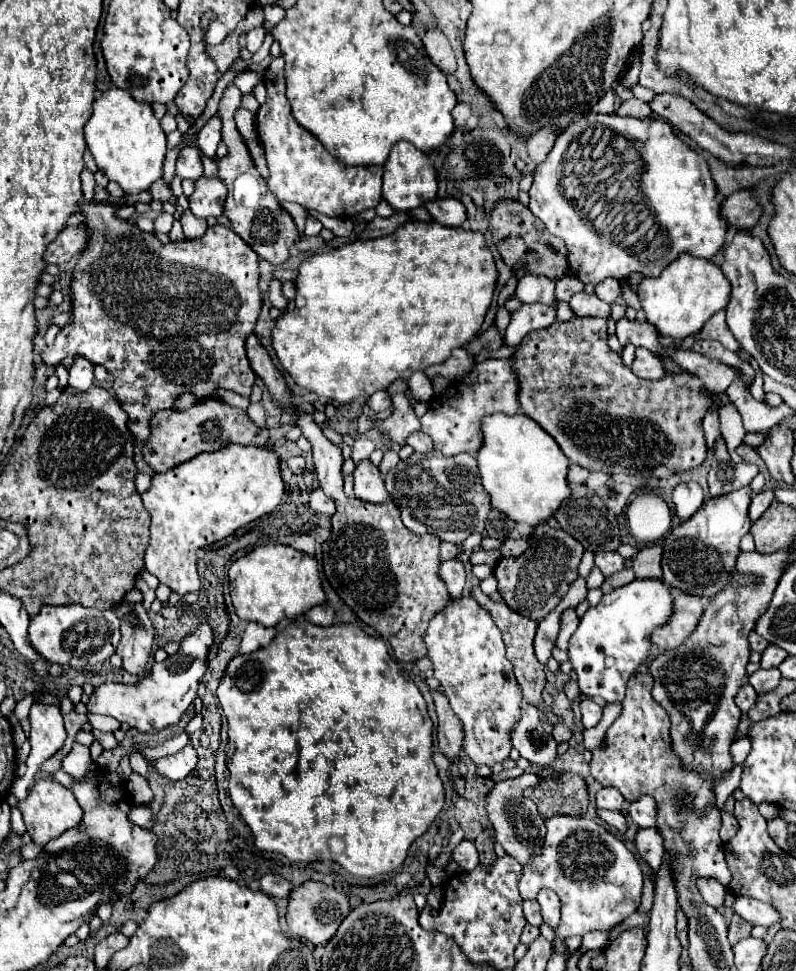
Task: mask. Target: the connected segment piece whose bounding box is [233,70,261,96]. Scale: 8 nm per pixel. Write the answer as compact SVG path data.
M245 70L245 72L241 72L233 82L235 82L235 86L237 86L237 88L243 92L243 96L245 96L245 94L251 94L251 90L255 88L255 84L261 82L261 78L259 78L255 72Z

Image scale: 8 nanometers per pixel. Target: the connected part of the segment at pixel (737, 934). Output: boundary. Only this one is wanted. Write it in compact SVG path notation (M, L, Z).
M733 914L733 916L731 916L731 922L729 922L729 942L733 944L733 942L739 942L741 938L749 936L751 928L753 928L753 926L749 926L749 922L745 922L741 916Z

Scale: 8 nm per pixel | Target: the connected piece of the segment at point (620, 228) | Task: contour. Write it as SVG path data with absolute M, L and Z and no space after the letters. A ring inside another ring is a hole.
M617 114L595 118L593 124L597 122L605 126L615 136L631 142L633 148L617 154L585 152L585 148L581 148L583 138L579 138L579 124L573 124L561 138L557 138L547 160L535 168L535 180L529 190L529 210L553 236L559 236L567 244L569 274L583 284L599 284L605 278L625 280L633 272L639 272L645 278L655 278L681 254L707 260L717 254L725 242L727 230L721 226L721 218L717 218L717 188L707 162L697 152L689 150L689 146L675 136L671 126L659 118L639 120Z

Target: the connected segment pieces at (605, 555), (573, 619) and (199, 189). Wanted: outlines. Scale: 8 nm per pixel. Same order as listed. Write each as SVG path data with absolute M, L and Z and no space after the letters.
M597 552L595 566L603 572L603 576L613 576L625 568L625 558L619 552Z
M573 608L565 610L563 616L561 616L561 632L559 632L559 638L557 638L557 648L559 650L567 650L567 644L569 644L569 638L573 636L573 632L577 630L579 626L579 618L575 614Z
M199 178L195 182L195 192L189 196L191 212L197 218L209 218L215 216L219 218L223 214L223 204L225 204L225 184L219 178Z

